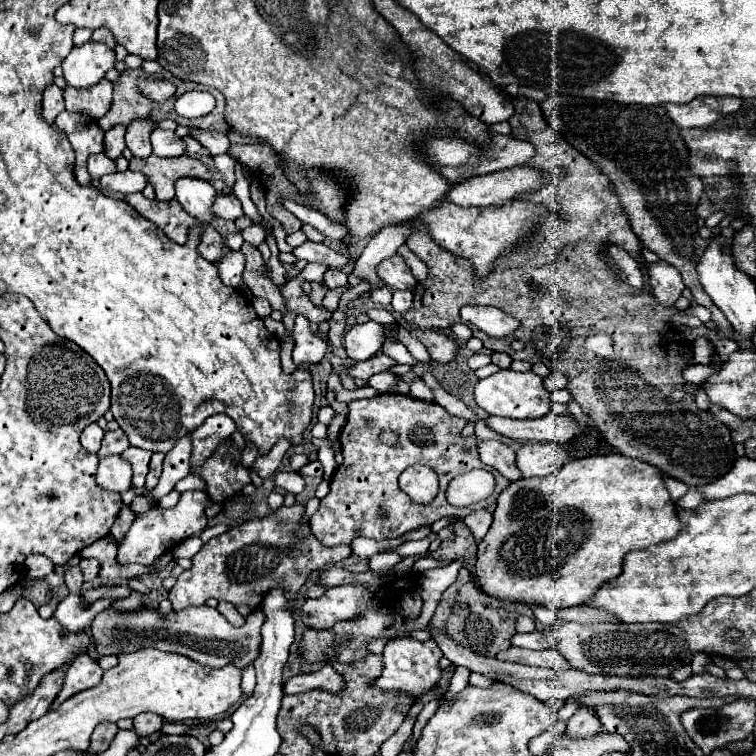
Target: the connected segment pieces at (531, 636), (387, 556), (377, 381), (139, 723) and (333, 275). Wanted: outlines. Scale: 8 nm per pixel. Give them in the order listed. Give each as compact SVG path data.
M532 631L532 633L516 633L516 635L512 637L512 645L534 650L552 648L552 645L546 641L544 633L540 633L540 631Z
M380 553L380 555L372 555L368 565L374 571L384 571L384 569L390 569L392 565L396 565L398 561L402 561L402 557L398 553Z
M376 373L374 377L368 379L368 385L378 389L380 393L390 391L394 387L394 383L396 383L396 375L394 373Z
M140 713L134 717L134 731L138 733L138 737L150 737L152 733L162 729L164 719L156 713Z
M328 269L324 275L324 283L328 285L328 289L338 289L348 285L348 275L342 269Z

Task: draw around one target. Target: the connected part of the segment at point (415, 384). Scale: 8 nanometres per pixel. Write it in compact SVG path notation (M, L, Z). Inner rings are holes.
M416 377L410 383L410 395L416 399L422 399L422 401L434 401L434 391L424 383L422 377Z

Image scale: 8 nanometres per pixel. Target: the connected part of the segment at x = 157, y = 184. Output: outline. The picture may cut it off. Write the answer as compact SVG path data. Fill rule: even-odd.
M150 155L146 159L134 157L130 161L130 169L140 171L148 177L148 181L156 189L158 201L170 201L176 195L176 181L182 177L196 177L210 181L210 169L194 157L182 155L182 157L170 157L170 159L158 159L156 155Z

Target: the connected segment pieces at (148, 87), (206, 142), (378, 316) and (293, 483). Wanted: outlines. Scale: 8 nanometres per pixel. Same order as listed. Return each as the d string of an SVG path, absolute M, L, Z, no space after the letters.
M164 79L142 81L140 89L142 89L142 93L146 93L146 97L150 97L154 101L166 101L176 93L176 87L170 81L164 81Z
M190 127L190 137L198 139L198 141L210 151L210 155L226 153L228 147L230 147L230 145L228 145L230 141L226 133Z
M369 309L366 311L369 318L382 325L396 325L397 320L390 311L385 309Z
M276 473L274 475L274 485L282 491L288 491L288 493L294 493L298 495L302 489L304 489L304 479L300 473Z

